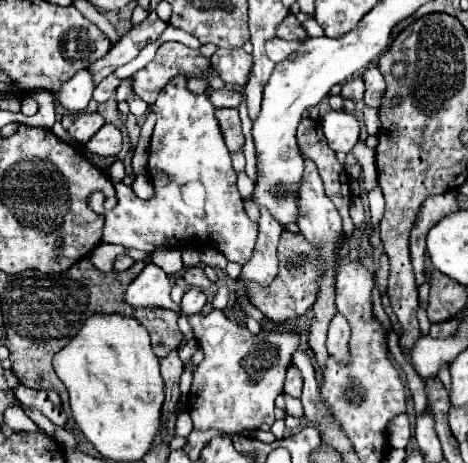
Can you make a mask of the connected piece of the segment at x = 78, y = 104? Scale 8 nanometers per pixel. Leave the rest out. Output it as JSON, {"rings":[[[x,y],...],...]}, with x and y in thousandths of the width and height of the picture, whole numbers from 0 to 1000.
{"rings":[[[188,149],[167,153],[150,175],[141,175],[132,188],[124,188],[124,197],[115,197],[115,205],[124,210],[124,222],[154,244],[184,240],[201,197],[201,184],[192,171],[197,162]]]}

